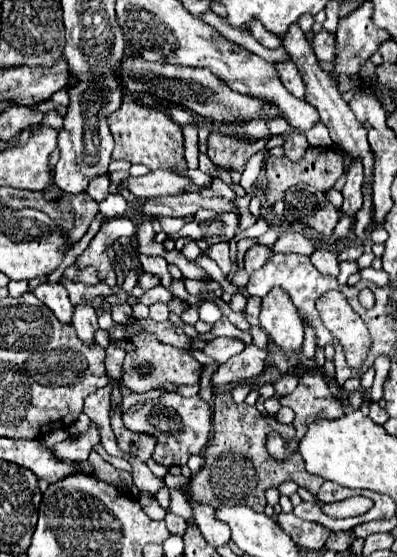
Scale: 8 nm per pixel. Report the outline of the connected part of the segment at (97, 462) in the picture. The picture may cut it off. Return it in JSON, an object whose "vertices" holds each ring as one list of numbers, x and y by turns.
{"vertices":[[94,450,91,451,88,461,93,466,98,479,113,486,133,485,130,472,114,468]]}

